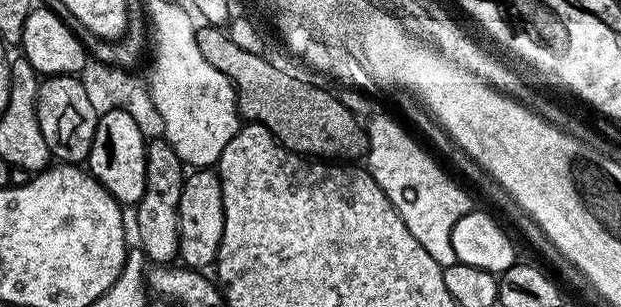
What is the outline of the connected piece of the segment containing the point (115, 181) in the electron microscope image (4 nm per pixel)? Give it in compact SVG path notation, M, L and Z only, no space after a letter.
M115 109L98 114L93 143L85 165L91 176L97 178L120 205L134 207L139 204L145 191L147 141L136 120L127 111Z

